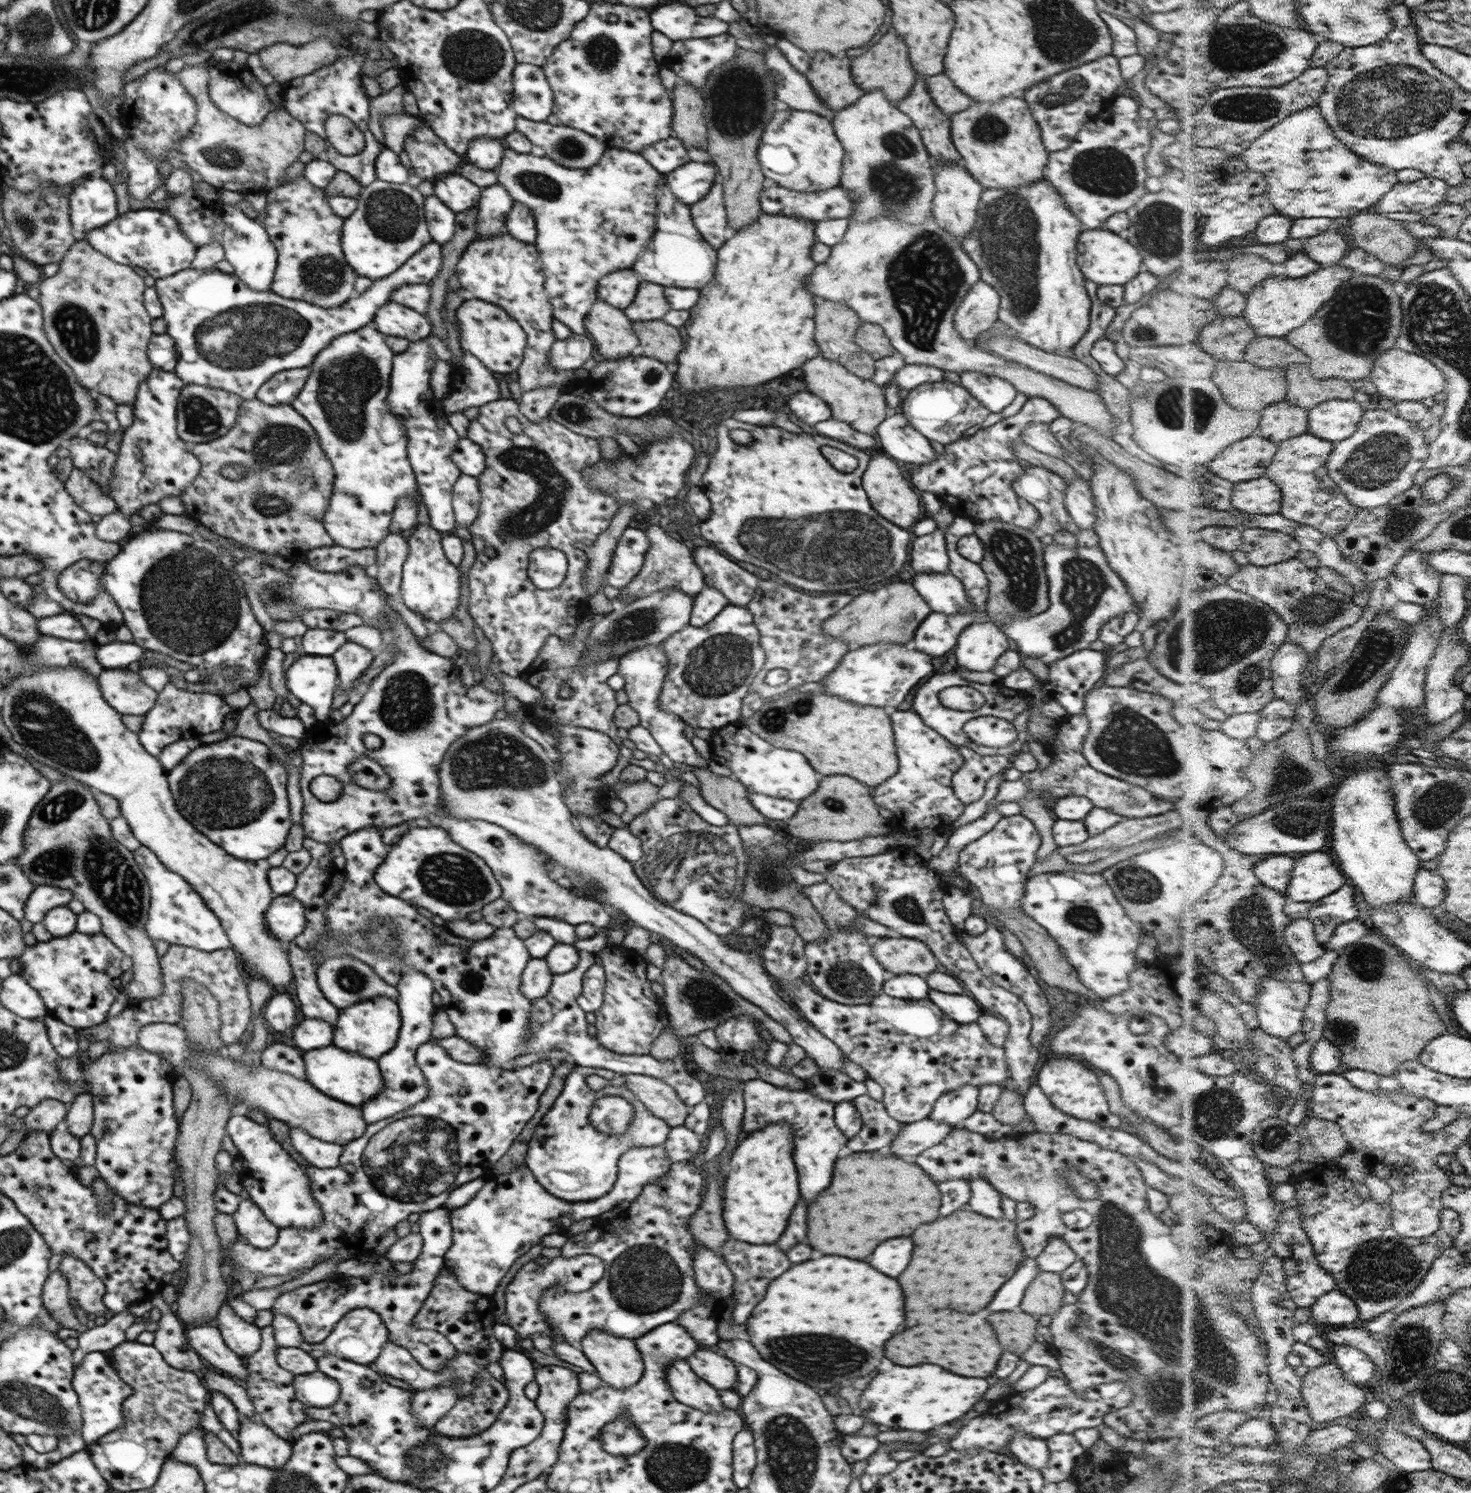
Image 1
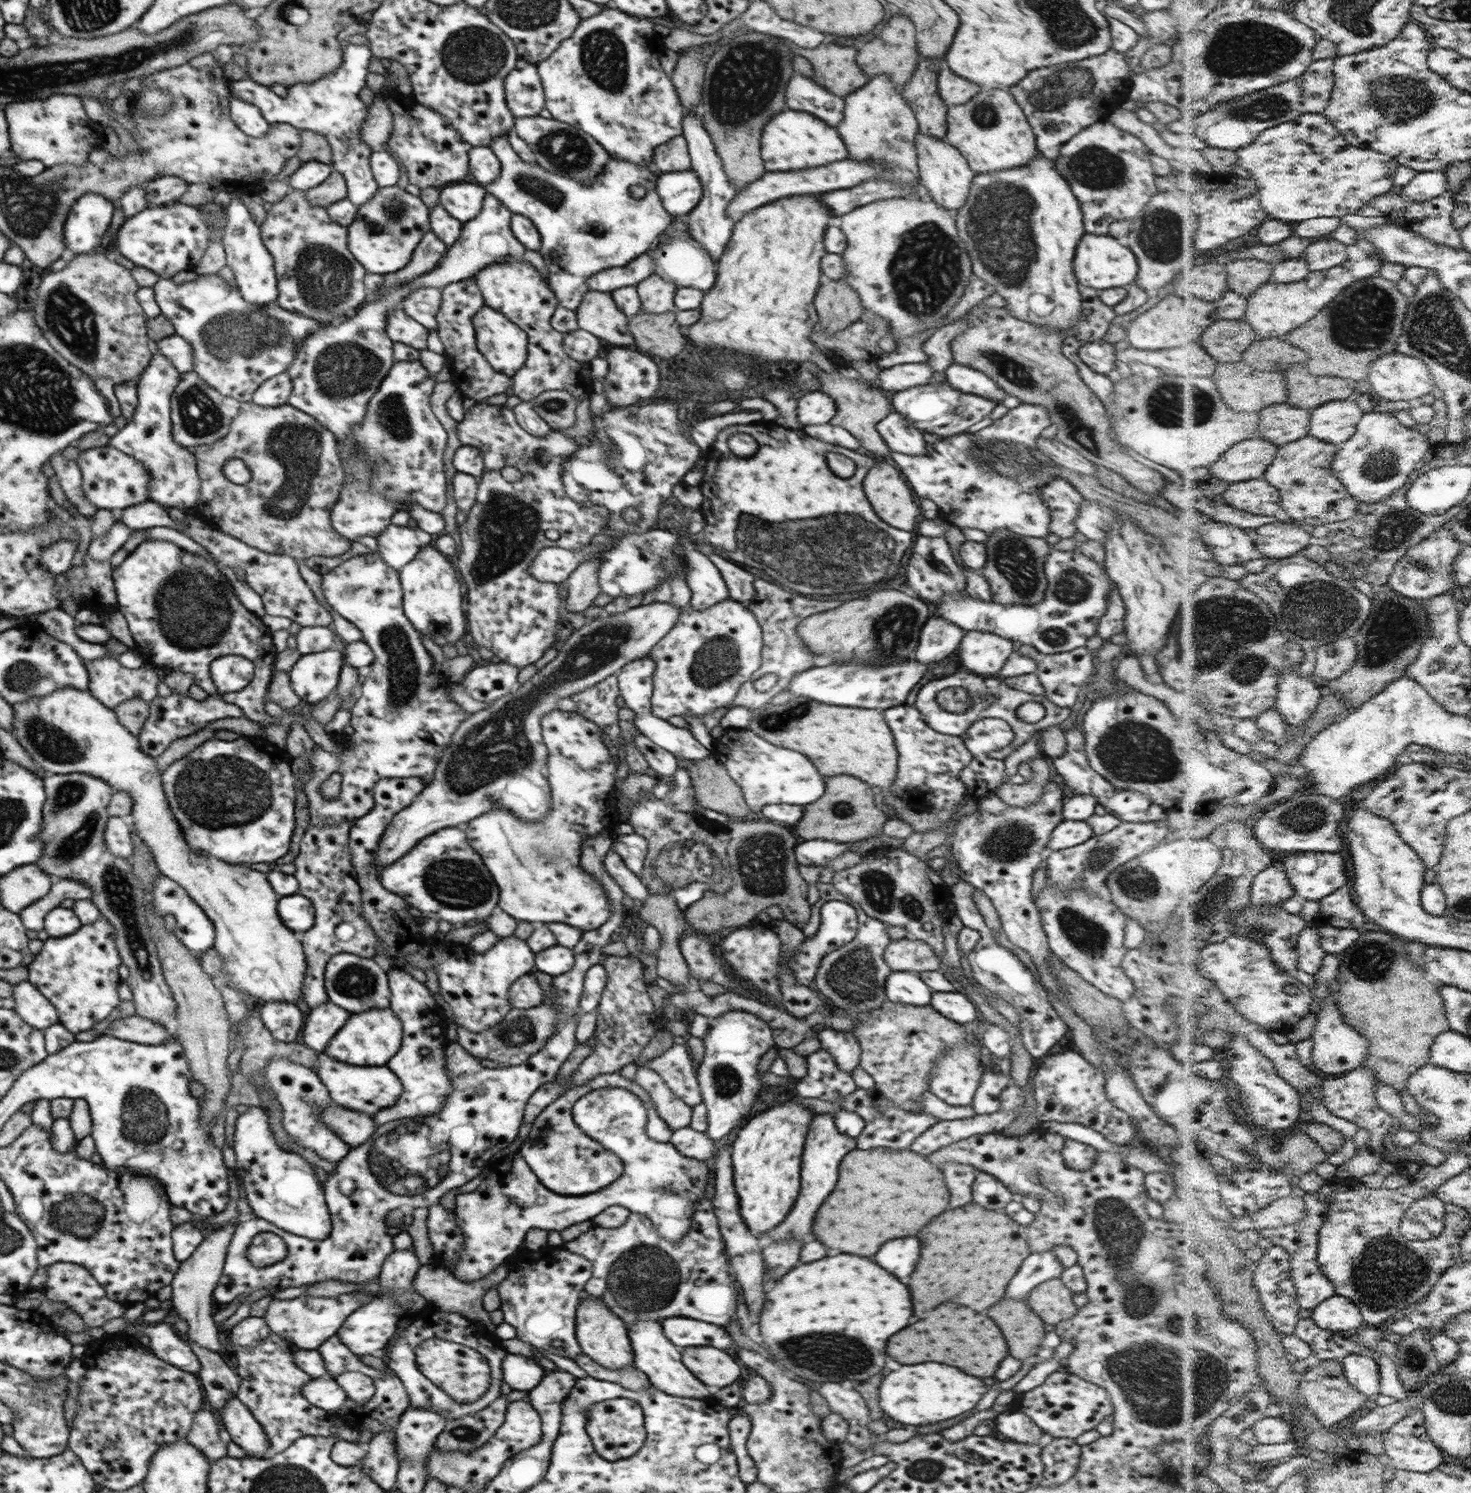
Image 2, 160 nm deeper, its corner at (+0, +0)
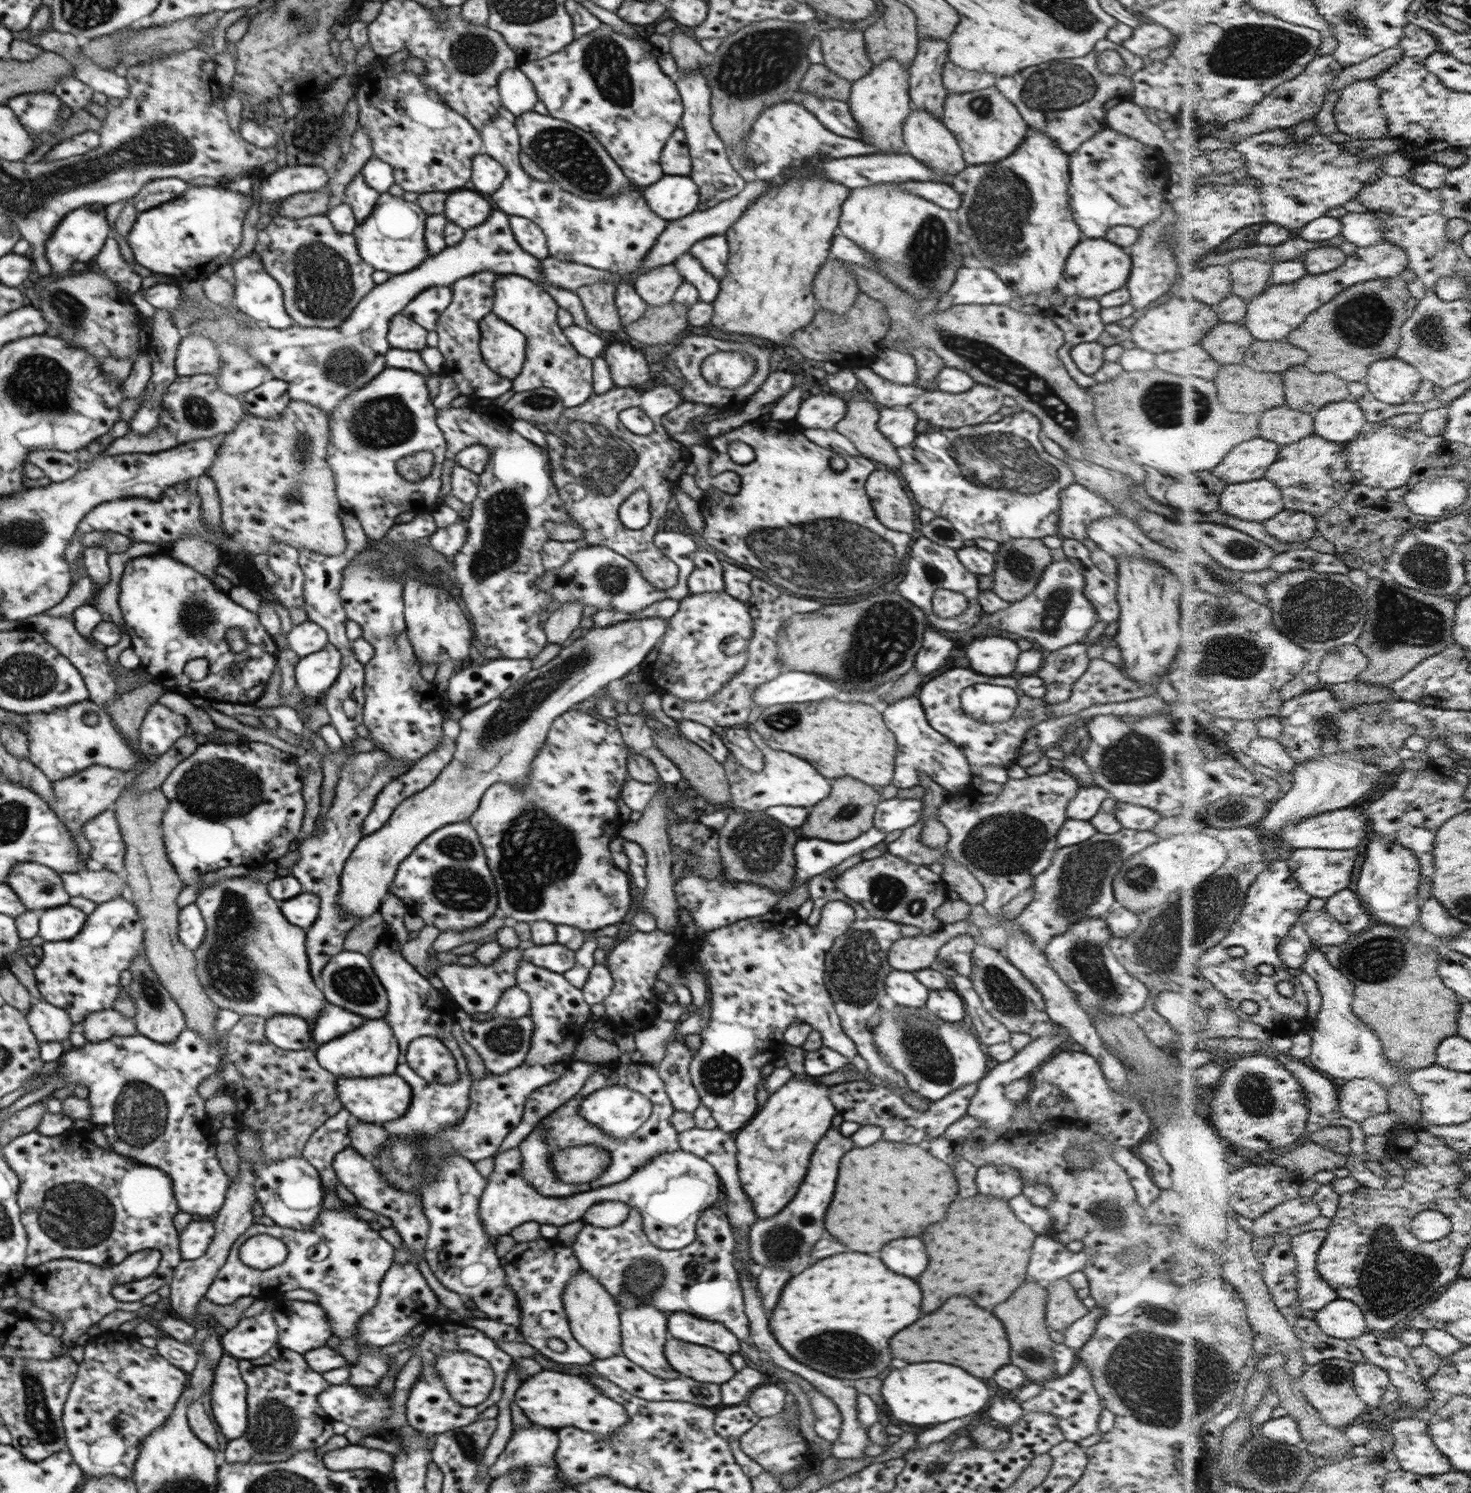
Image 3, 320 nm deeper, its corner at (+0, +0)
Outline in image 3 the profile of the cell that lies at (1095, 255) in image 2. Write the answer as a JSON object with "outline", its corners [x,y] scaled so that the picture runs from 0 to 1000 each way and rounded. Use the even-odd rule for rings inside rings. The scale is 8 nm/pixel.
{"outline":[[[748,159],[735,160],[727,169],[723,175],[722,186],[731,193],[735,200],[746,200],[765,190],[768,183],[768,171],[763,169],[763,165]]]}

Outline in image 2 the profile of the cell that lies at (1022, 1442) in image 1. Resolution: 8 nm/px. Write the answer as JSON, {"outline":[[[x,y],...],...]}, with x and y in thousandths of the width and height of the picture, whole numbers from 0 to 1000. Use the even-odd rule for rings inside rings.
{"outline":[[[691,945],[678,946],[674,952],[679,960],[686,966],[695,968],[705,968],[708,959],[700,951],[697,947]]]}

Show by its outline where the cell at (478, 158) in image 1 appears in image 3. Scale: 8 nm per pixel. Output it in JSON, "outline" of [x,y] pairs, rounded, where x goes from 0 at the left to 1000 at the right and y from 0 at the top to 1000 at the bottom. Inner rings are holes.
{"outline":[[[326,102],[321,106],[318,125],[324,129],[332,132],[338,127],[343,119],[343,113],[336,106],[334,106],[329,102]]]}

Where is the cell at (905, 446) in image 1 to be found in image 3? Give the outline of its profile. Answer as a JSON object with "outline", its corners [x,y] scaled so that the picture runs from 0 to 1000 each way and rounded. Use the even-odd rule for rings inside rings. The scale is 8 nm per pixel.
{"outline":[[[598,273],[596,287],[608,301],[620,297],[623,279],[619,275],[608,273]]]}

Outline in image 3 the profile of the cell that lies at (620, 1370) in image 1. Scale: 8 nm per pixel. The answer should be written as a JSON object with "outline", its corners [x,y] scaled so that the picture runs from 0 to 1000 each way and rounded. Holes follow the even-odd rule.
{"outline":[[[394,850],[384,859],[381,869],[388,895],[402,907],[403,910],[414,910],[422,907],[421,875],[402,853]]]}

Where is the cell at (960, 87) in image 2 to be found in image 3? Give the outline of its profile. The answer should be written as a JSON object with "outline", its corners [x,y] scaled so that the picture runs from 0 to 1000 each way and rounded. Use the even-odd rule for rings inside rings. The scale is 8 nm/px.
{"outline":[[[643,41],[640,46],[640,56],[644,63],[653,63],[661,62],[676,58],[678,52],[675,50],[664,50],[660,47],[653,47]]]}

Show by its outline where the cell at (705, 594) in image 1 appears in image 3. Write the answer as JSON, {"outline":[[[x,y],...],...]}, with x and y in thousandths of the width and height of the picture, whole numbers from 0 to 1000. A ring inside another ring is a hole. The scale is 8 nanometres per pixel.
{"outline":[[[472,368],[469,371],[472,380],[468,386],[468,398],[492,395],[491,380],[486,371]]]}

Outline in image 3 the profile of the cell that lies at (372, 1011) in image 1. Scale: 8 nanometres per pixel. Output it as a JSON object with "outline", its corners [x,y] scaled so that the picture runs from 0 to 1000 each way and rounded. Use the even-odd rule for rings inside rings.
{"outline":[[[249,683],[237,692],[216,700],[213,704],[215,711],[220,717],[235,722],[252,722],[258,719],[267,719],[271,708],[271,699],[264,687],[259,683]]]}

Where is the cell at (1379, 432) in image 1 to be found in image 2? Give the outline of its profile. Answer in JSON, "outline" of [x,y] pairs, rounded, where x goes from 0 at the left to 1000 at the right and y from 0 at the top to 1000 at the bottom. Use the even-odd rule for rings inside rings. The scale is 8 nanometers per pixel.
{"outline":[[[928,277],[922,291],[910,299],[906,313],[924,336],[936,336],[954,327],[973,301],[967,287],[956,287],[947,277]]]}

